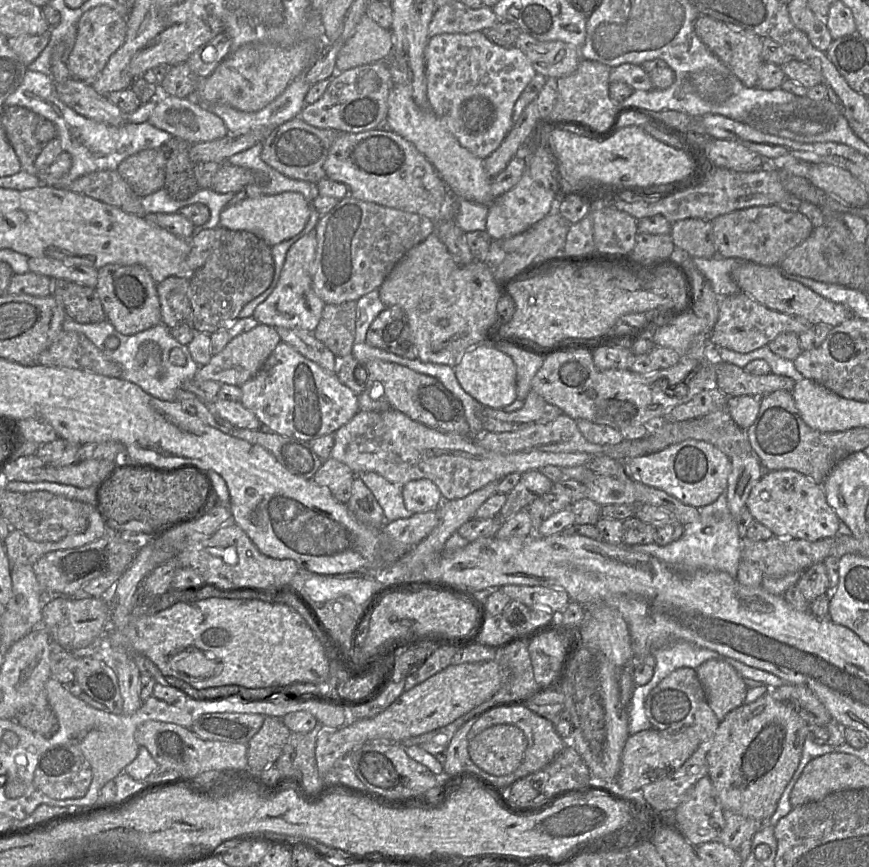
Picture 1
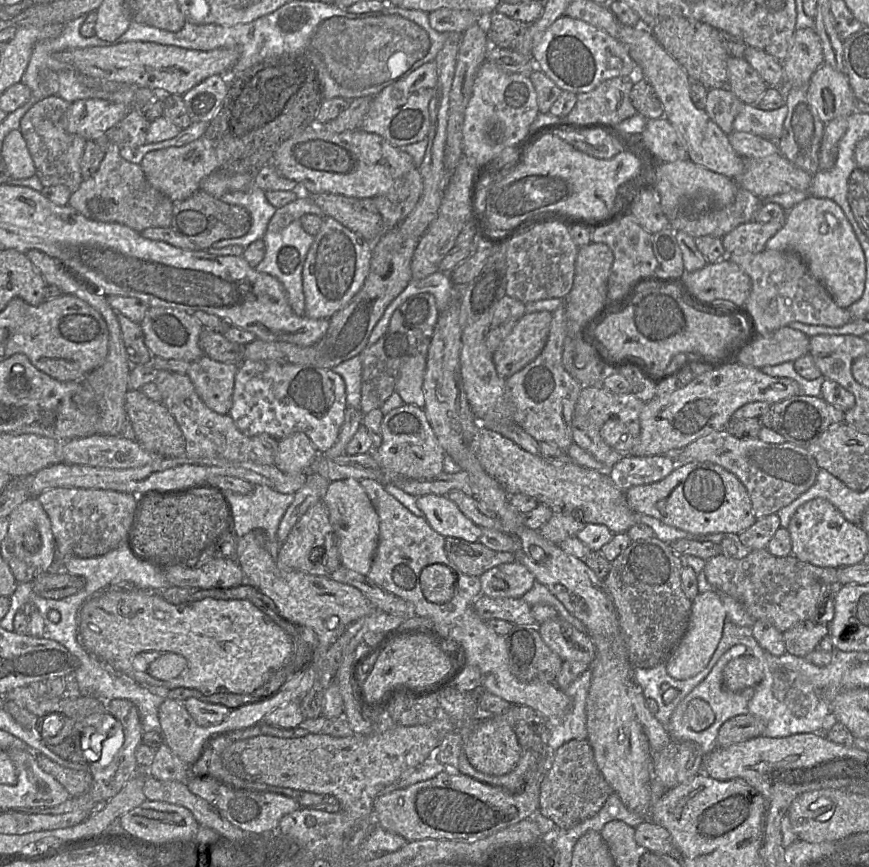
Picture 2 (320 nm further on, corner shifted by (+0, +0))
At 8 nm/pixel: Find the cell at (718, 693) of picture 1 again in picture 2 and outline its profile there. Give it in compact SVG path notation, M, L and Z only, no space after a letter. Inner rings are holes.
M752 654L735 658L723 670L723 682L731 691L756 687L764 678L762 665Z

